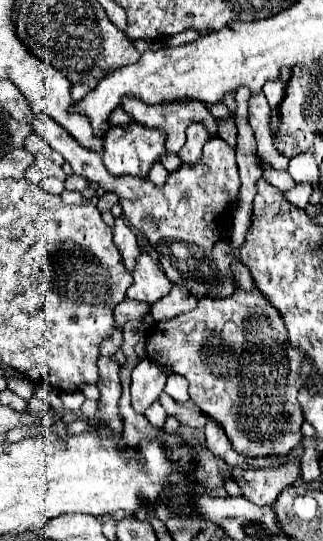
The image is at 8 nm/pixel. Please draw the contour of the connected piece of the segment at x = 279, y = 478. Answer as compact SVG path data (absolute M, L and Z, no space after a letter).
M302 442L298 448L290 450L288 454L278 456L284 460L284 464L280 466L264 466L264 468L250 468L250 470L234 468L234 480L240 484L242 496L258 506L264 504L270 506L286 486L298 480L304 452L306 446Z

